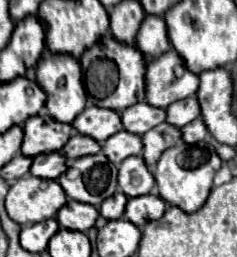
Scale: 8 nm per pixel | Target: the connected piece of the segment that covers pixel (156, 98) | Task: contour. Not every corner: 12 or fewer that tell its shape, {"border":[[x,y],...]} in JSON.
{"border":[[170,50],[146,64],[146,102],[166,110],[194,96],[198,76],[184,72]]}

